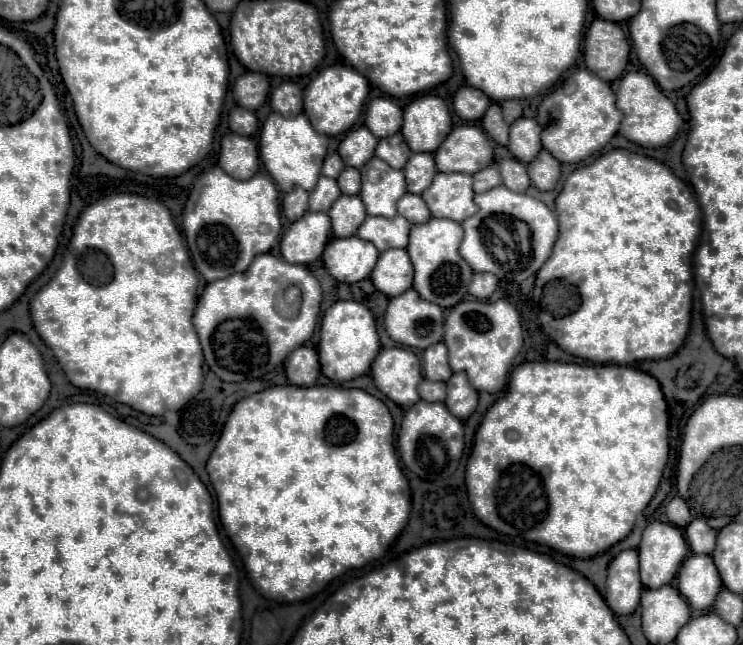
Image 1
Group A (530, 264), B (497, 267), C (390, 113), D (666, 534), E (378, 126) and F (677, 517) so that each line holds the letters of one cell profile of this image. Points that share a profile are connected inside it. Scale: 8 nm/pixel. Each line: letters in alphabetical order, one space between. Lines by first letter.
A B
C E
D
F

